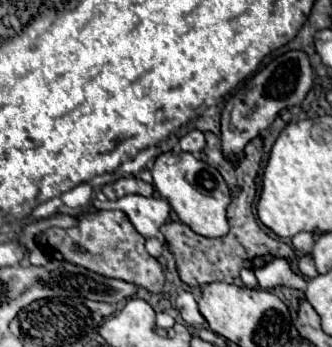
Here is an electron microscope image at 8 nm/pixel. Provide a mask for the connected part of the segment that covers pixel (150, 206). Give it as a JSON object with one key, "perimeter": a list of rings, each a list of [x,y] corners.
{"perimeter":[[[125,195],[114,201],[99,201],[95,199],[93,205],[97,210],[121,209],[131,219],[133,227],[143,237],[155,237],[159,227],[169,221],[169,203],[161,197],[143,197],[143,195]]]}

